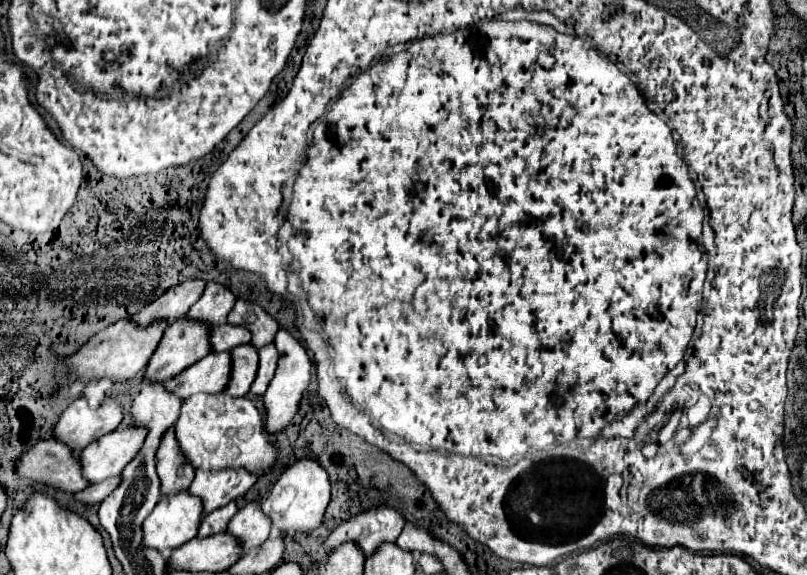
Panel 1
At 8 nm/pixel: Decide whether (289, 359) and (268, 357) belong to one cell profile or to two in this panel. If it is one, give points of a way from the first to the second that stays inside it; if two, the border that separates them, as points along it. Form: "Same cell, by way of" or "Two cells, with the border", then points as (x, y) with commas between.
Two cells, with the border (263, 397), (277, 369), (279, 355), (273, 344)

